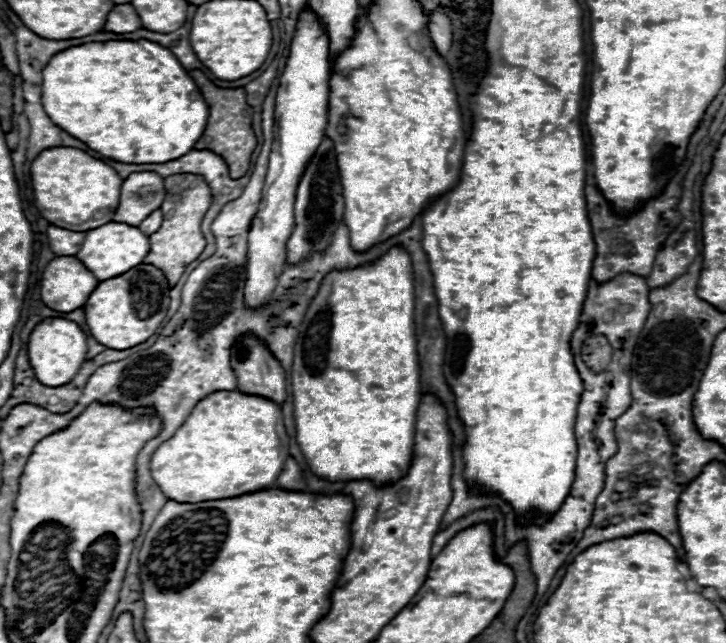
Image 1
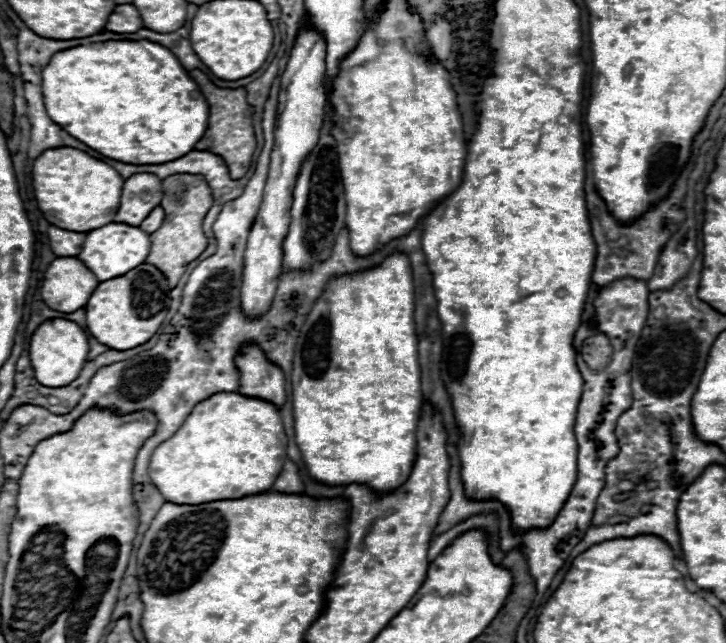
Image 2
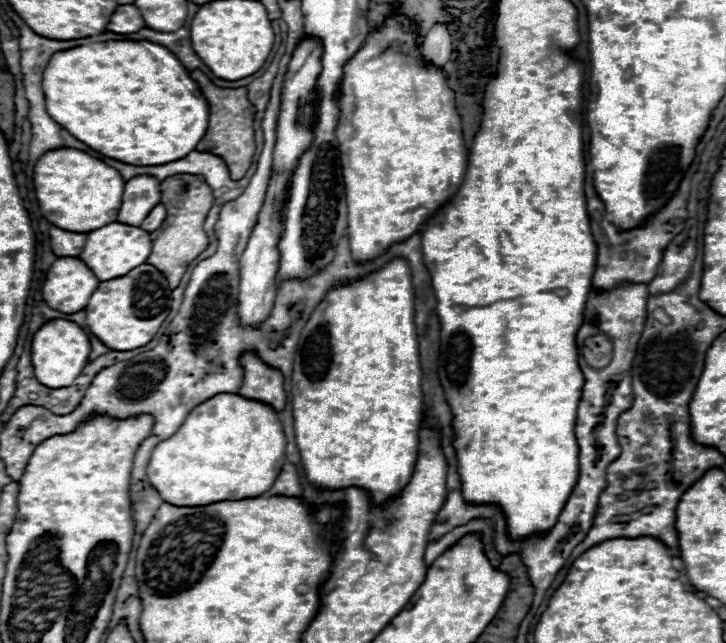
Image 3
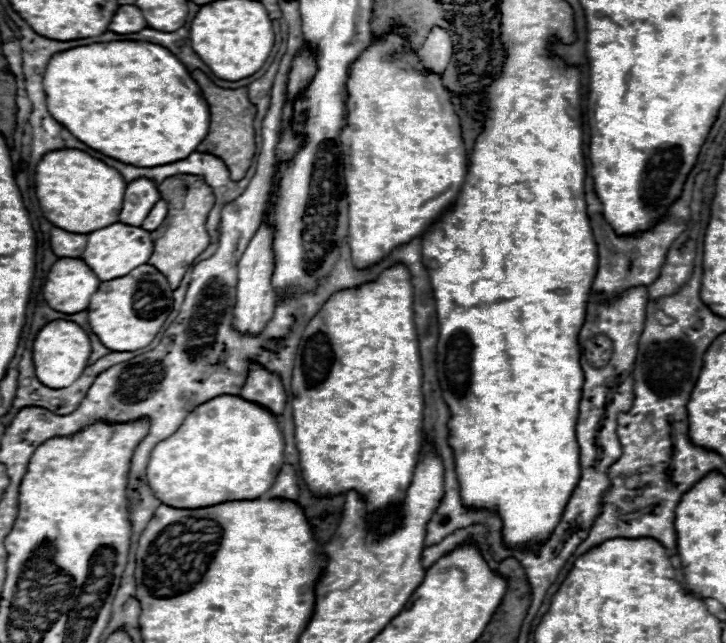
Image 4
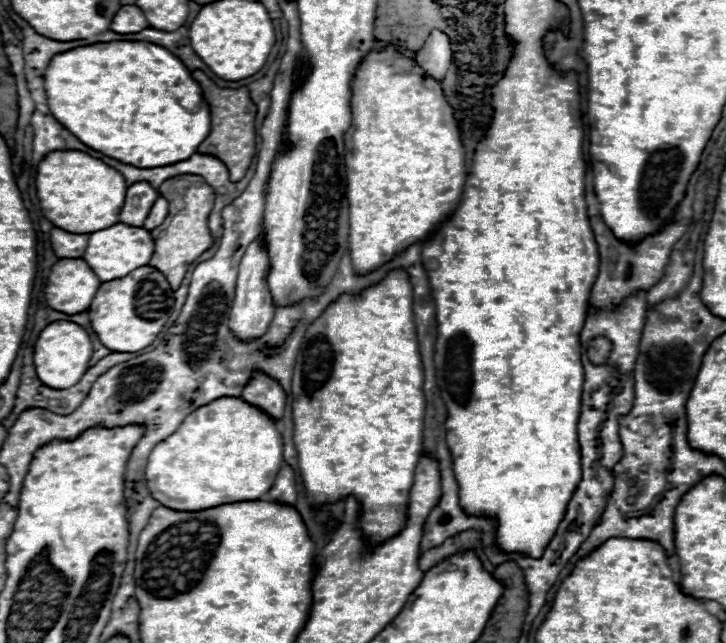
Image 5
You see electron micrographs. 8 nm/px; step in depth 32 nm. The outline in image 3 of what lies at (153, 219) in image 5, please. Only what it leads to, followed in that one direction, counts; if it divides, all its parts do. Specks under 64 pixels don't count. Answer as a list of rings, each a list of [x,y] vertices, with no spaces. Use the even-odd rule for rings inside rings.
[[[160,202],[160,204],[156,204],[156,208],[146,216],[146,220],[140,224],[140,228],[142,228],[142,230],[148,230],[148,232],[154,232],[156,228],[160,228],[160,224],[162,224],[164,218],[166,218],[166,208],[164,208],[164,204]]]

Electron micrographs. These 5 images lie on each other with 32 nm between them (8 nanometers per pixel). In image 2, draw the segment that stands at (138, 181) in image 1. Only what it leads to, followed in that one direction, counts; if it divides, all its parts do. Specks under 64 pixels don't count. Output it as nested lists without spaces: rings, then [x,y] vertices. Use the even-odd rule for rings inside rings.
[[[134,174],[124,182],[116,222],[138,226],[162,202],[162,182],[154,174]]]

